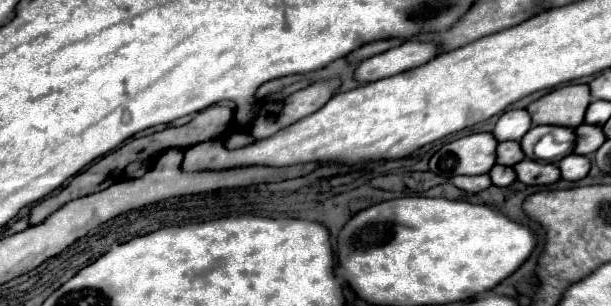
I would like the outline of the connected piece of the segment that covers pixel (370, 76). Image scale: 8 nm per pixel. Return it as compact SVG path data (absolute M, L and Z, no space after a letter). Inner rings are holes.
M406 42L402 46L390 48L378 56L372 56L354 70L356 82L376 82L380 78L388 78L400 74L408 68L420 66L436 56L436 46L432 42Z

